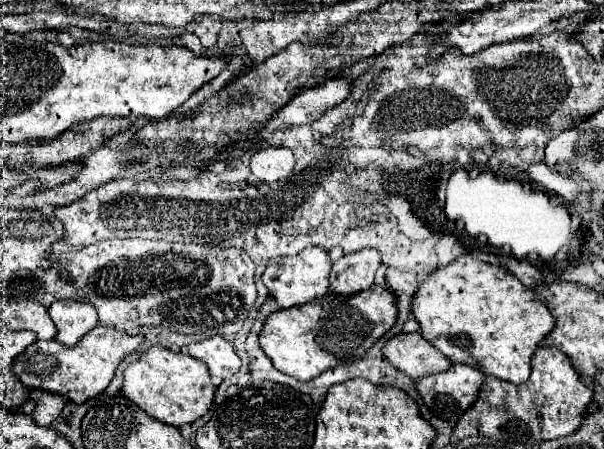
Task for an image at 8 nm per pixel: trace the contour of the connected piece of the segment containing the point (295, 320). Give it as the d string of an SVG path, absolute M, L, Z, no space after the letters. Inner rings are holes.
M381 286L351 296L327 296L303 306L273 312L259 334L259 344L273 366L301 382L309 382L329 368L361 358L395 322L395 298Z

